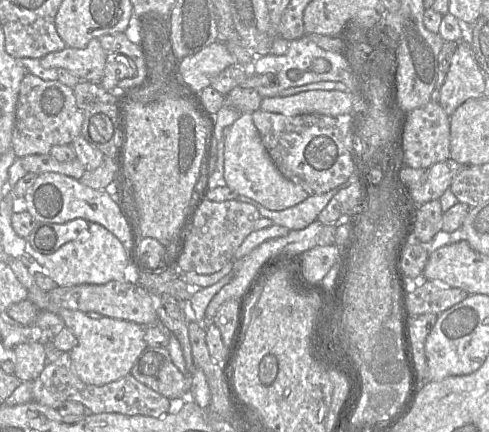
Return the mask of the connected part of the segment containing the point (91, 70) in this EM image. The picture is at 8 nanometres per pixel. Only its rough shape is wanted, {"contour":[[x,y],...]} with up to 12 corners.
{"contour":[[98,38],[40,59],[80,81],[99,83],[106,57]]}

